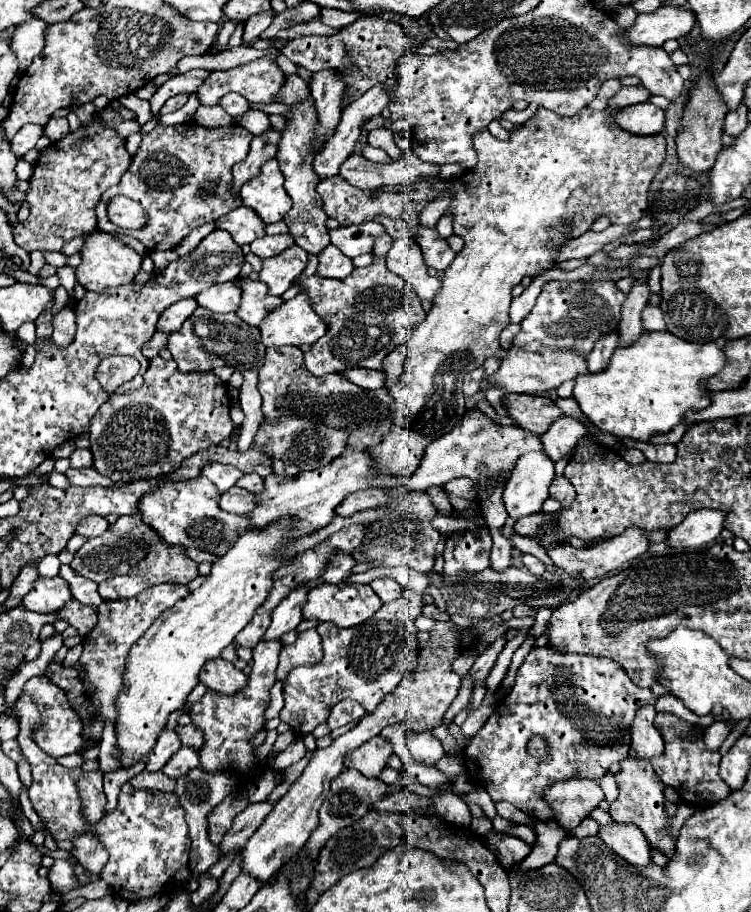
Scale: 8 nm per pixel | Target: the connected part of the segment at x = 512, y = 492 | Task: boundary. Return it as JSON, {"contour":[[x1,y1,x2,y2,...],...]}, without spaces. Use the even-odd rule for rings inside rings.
{"contour":[[544,452,524,454,512,476,506,482,502,500,510,518,518,520,542,510,544,500,550,496,548,486,554,480,554,462]]}

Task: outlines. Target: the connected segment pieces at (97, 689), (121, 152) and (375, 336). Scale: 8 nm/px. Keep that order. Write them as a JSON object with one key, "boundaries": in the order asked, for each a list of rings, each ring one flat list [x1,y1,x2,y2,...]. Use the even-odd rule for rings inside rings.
{"boundaries":[[[158,584,140,592,134,598,106,600,96,608,98,622,92,628,92,632,84,638,84,652,80,656,80,662,86,666,86,674,82,676,82,682,94,688,94,694,90,696,90,700,102,718,110,718,110,720,116,718,114,698,118,690,122,690,122,670,124,670,124,660,130,646,148,630,148,626,166,608,174,606,174,602,182,600,186,594,190,594,190,590,182,584]],[[102,110,94,112,90,124,82,124,80,130,66,134,40,152,26,192,30,214,24,222,12,226,14,242,26,252,58,252,68,240,94,232,94,206,98,204,100,194,116,184,128,170,130,154,124,146,126,140,100,118,100,112]],[[380,234,374,240,374,262,366,268,354,268,344,280,328,280,306,276,300,280,302,292,310,298,312,310,324,320,326,334,304,352,304,366,312,376,342,372,348,368,382,370,382,360,394,346,406,344,412,326,424,320,424,310,418,294,396,274,386,270,384,256,390,250,390,234]]]}

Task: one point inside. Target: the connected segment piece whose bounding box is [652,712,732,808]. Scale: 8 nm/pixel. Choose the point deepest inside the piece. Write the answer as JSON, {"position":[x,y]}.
{"position":[687,765]}

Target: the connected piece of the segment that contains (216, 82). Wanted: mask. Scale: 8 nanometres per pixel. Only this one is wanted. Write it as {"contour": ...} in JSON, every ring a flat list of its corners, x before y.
{"contour":[[268,56,268,58,260,58,250,64,230,68,230,70,210,72,210,76,198,88,198,98,200,98,200,104,214,106,224,94,236,92,244,96,248,102,274,102,274,96,282,88,282,82,284,82,284,72,276,66,276,56]]}

